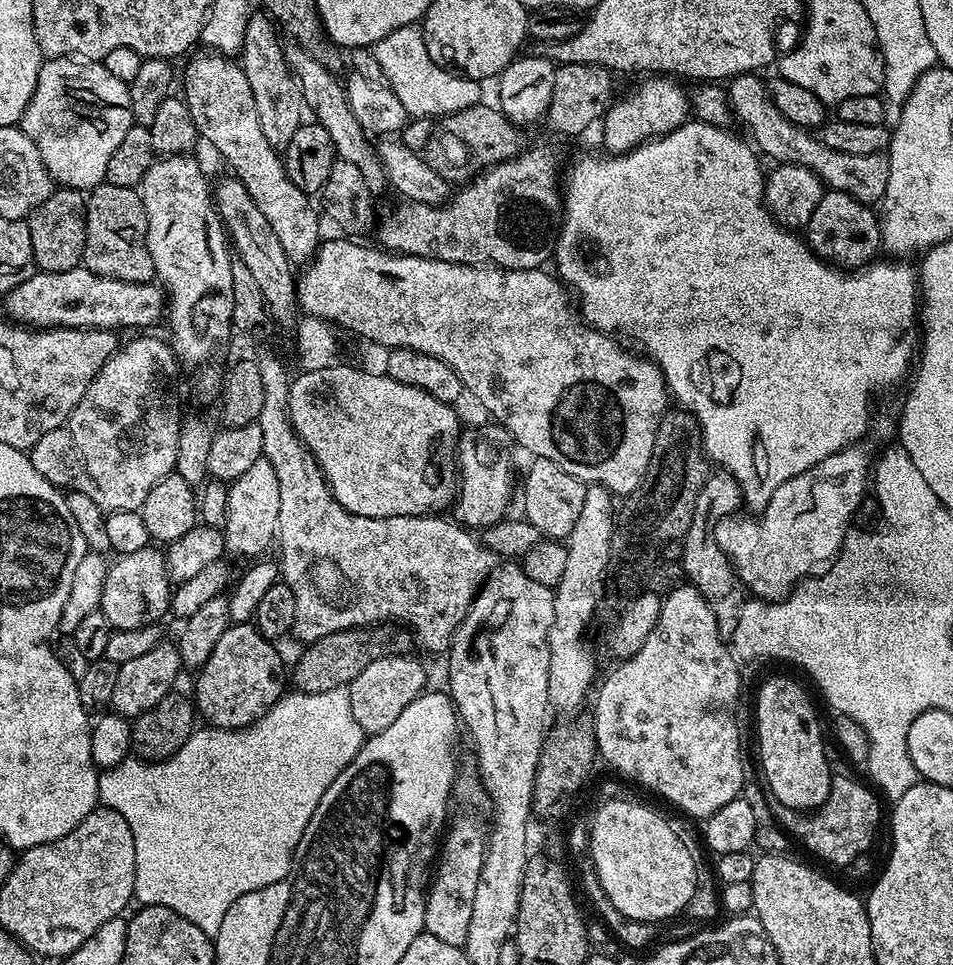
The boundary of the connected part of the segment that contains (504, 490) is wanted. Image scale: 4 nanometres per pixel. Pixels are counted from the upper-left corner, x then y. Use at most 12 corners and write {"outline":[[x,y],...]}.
{"outline":[[461,435],[454,516],[469,530],[503,521],[507,466]]}

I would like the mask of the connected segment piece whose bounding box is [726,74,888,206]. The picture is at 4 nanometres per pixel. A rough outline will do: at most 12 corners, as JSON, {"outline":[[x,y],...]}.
{"outline":[[759,75],[726,84],[733,117],[776,164],[806,166],[831,191],[872,206],[884,154],[841,154],[790,122]]}

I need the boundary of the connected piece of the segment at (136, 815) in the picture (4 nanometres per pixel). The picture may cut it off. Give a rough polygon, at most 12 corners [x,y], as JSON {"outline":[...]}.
{"outline":[[347,687],[100,772],[135,899],[215,938],[360,752]]}

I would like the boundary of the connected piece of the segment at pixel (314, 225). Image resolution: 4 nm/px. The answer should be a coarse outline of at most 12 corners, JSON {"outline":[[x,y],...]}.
{"outline":[[184,68],[199,139],[229,164],[289,261],[315,257],[317,209],[258,126],[244,69]]}

